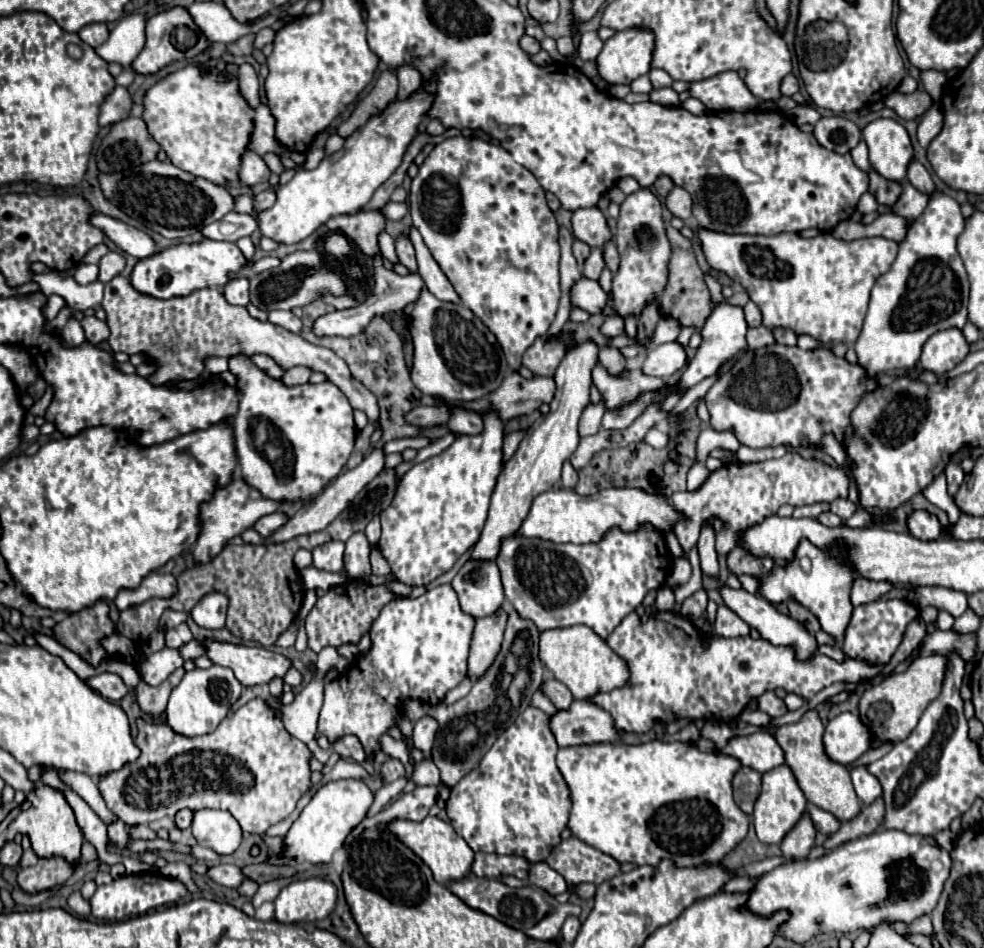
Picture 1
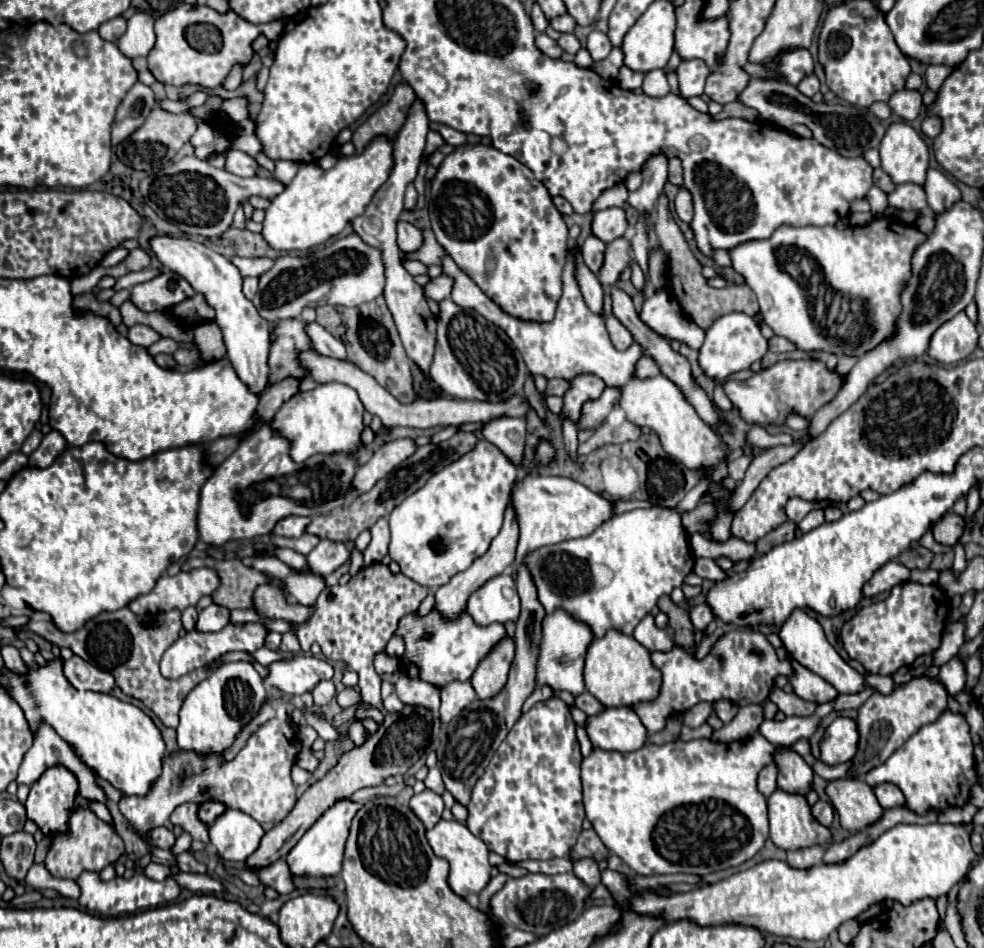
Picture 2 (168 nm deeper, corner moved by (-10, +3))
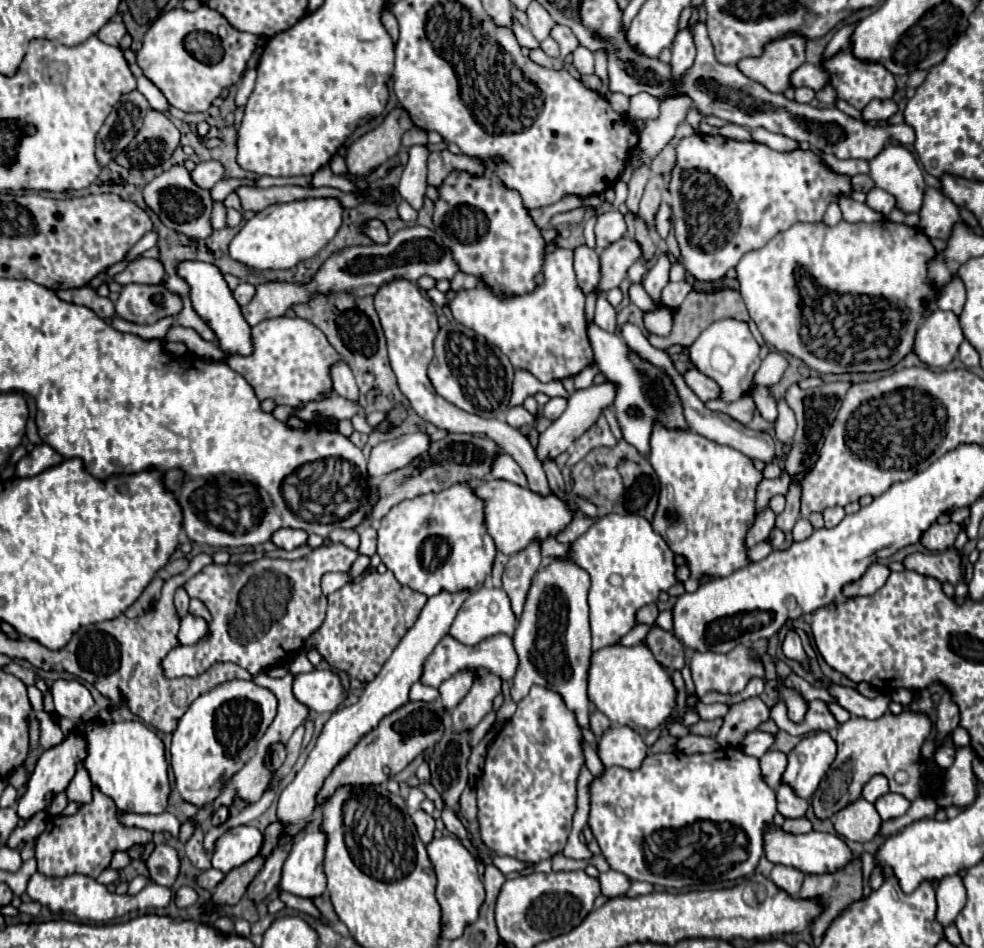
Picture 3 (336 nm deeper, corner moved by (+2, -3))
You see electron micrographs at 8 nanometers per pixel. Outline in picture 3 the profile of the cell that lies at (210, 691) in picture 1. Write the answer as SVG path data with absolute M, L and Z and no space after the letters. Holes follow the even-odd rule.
M246 680L224 682L196 698L180 718L170 746L176 790L182 800L198 808L212 804L224 784L250 760L260 738L276 718L276 708L278 700L268 688Z

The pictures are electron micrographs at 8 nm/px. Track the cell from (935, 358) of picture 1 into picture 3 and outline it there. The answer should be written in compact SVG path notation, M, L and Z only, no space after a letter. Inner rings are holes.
M934 308L922 322L916 334L916 356L928 366L948 366L956 356L958 346L964 342L958 316Z

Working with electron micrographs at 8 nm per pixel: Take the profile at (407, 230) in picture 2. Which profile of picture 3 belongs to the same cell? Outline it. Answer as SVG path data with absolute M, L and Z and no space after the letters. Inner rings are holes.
M368 220L366 224L362 224L362 232L364 232L370 240L374 240L374 242L378 242L378 244L388 242L386 226L384 226L380 220Z

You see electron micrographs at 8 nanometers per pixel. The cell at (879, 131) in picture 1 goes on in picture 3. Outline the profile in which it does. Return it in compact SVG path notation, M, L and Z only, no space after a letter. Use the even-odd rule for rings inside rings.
M888 144L870 160L870 176L878 188L896 198L896 208L906 214L920 212L926 184L914 156L906 148Z

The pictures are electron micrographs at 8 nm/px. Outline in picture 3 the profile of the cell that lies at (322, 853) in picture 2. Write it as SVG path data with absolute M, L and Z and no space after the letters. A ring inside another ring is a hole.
M306 832L292 846L292 854L282 870L280 888L300 898L318 898L326 892L324 864L324 832Z

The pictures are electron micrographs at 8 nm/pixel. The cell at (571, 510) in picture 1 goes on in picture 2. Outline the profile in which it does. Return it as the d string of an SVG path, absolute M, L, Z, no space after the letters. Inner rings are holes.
M540 474L524 476L524 480L518 482L512 490L512 504L520 524L520 540L516 552L518 564L524 552L548 544L558 544L570 538L590 536L602 522L614 516L612 500L606 500L604 496L588 490L584 484L572 478L560 478L560 476L540 476Z

